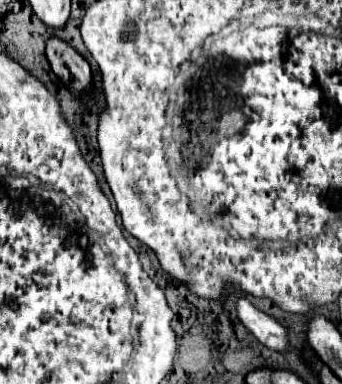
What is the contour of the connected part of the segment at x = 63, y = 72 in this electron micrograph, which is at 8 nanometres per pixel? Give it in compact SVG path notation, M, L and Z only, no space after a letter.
M47 39L47 59L53 73L75 93L87 91L91 87L91 69L89 63L63 39Z

